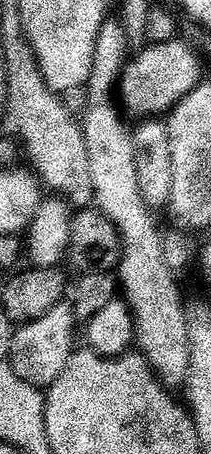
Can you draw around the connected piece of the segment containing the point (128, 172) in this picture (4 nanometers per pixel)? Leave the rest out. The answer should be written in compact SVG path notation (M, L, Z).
M119 19L105 20L95 50L95 66L86 85L88 109L84 112L84 118L82 116L82 127L86 138L86 150L90 150L90 174L94 177L95 207L103 212L106 218L110 218L110 222L114 222L124 247L124 253L120 256L118 284L122 289L123 299L132 312L135 343L138 345L140 355L146 358L146 362L152 367L161 384L169 390L177 390L176 388L183 389L187 385L190 374L189 311L186 309L186 304L184 308L184 292L180 289L180 264L176 261L175 254L168 249L168 240L164 237L159 222L152 217L155 216L154 210L148 205L146 198L142 198L142 186L138 186L138 158L133 129L131 127L128 129L129 121L122 115L114 99L120 76L123 75L129 59L128 31Z

